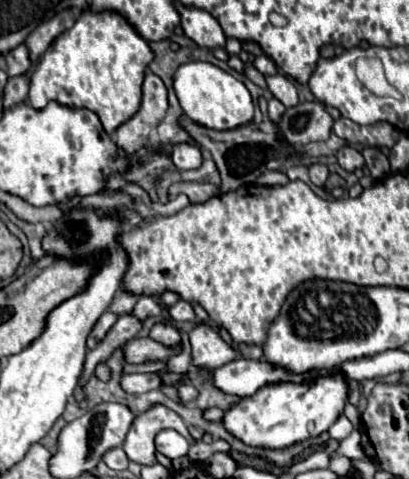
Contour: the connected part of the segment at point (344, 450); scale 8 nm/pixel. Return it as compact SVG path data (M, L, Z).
M355 429L347 439L339 441L337 449L331 453L331 457L349 457L349 459L363 459L365 453L361 449L361 431Z

